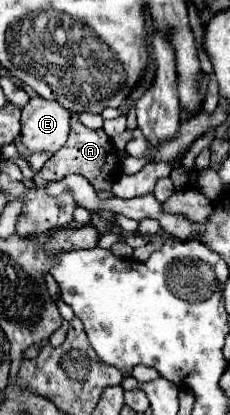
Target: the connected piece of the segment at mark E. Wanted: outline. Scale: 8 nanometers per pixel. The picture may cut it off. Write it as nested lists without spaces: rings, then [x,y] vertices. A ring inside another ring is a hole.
[[[36,96],[30,98],[29,103],[22,109],[21,113],[21,134],[24,146],[30,152],[56,152],[58,148],[62,148],[62,144],[68,138],[68,128],[70,128],[70,110],[64,110],[55,100],[48,100]]]

